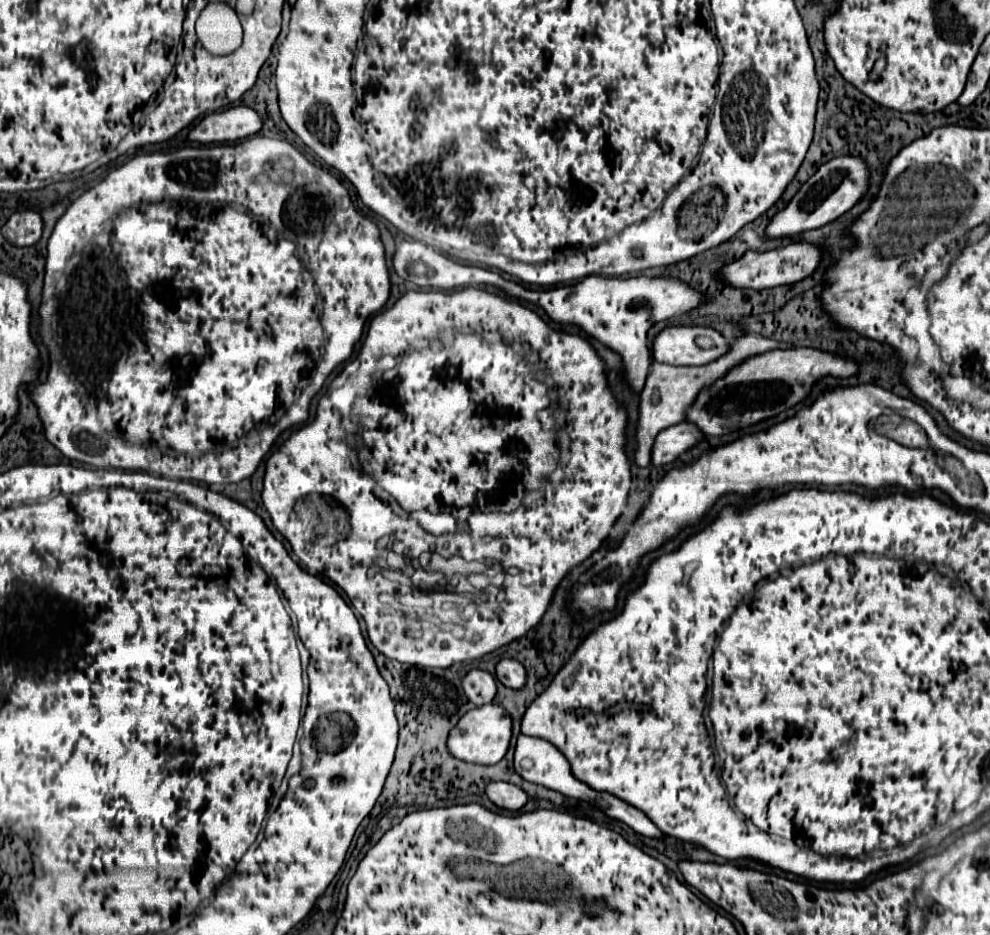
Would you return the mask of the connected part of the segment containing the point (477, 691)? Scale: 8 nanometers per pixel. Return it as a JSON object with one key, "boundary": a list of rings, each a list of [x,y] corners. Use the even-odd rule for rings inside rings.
{"boundary":[[[470,670],[462,680],[464,692],[474,706],[490,704],[496,696],[496,678],[484,670]]]}

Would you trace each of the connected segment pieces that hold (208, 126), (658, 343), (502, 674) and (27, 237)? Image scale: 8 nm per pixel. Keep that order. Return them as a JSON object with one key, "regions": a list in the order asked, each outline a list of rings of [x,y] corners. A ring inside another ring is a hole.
{"regions":[[[[248,106],[228,108],[224,112],[214,112],[204,116],[188,134],[192,142],[200,144],[224,144],[254,136],[262,128],[260,116]]],[[[670,326],[656,336],[654,358],[656,362],[676,364],[676,366],[704,366],[724,356],[728,348],[730,348],[730,342],[714,328]],[[698,336],[710,336],[716,342],[716,348],[702,350],[696,344]]],[[[500,660],[496,666],[496,678],[512,688],[512,690],[520,690],[526,684],[526,668],[518,662],[518,660]]],[[[22,210],[10,216],[10,220],[2,228],[2,234],[14,246],[32,246],[40,240],[42,228],[44,228],[44,222],[38,212]]]]}

